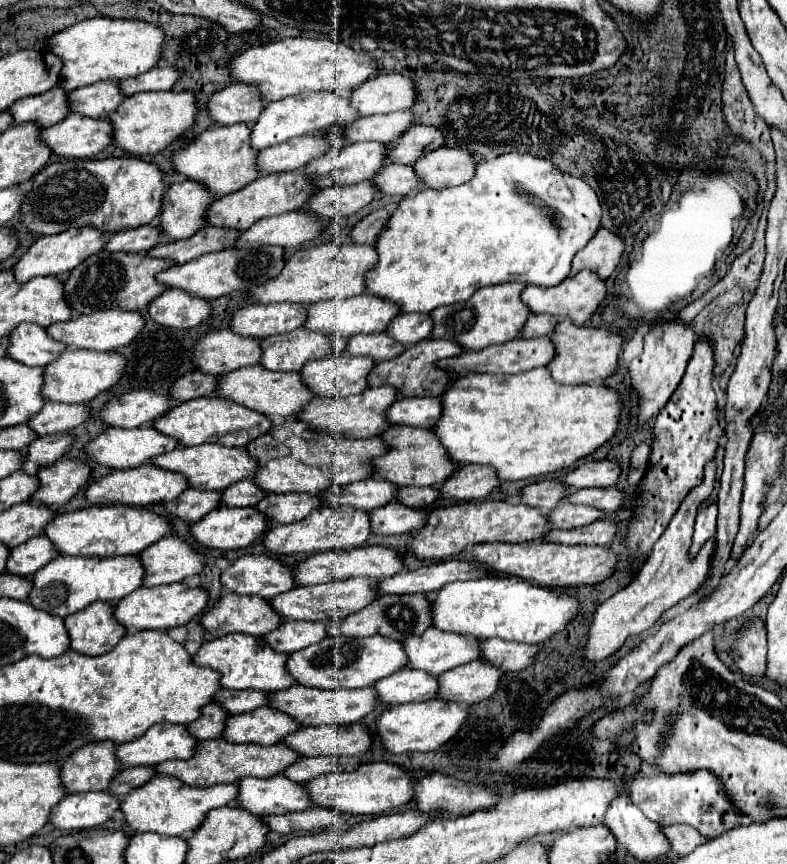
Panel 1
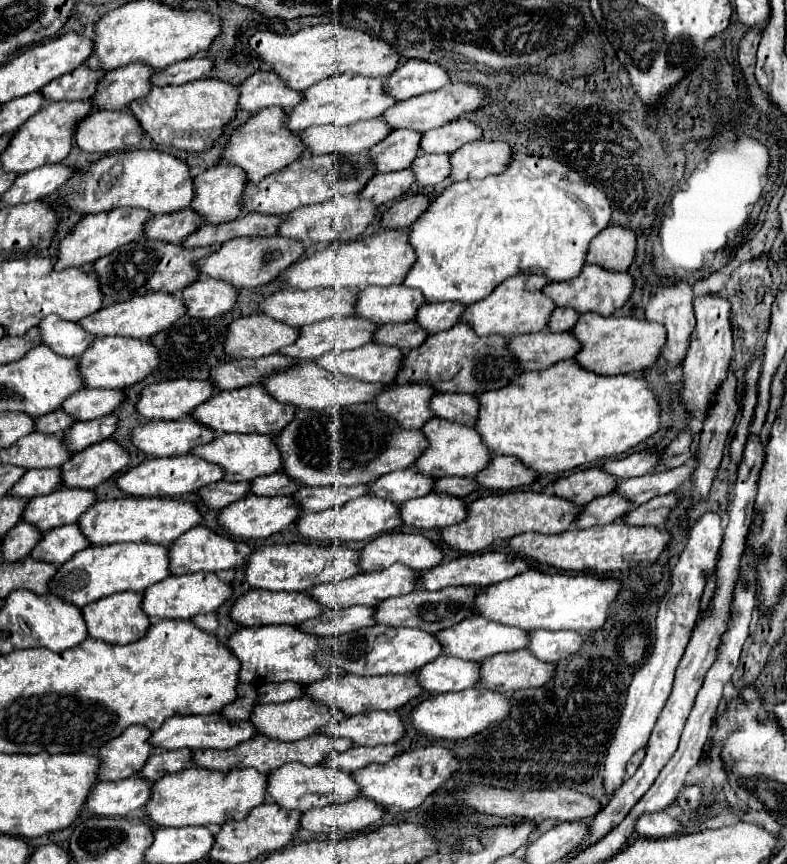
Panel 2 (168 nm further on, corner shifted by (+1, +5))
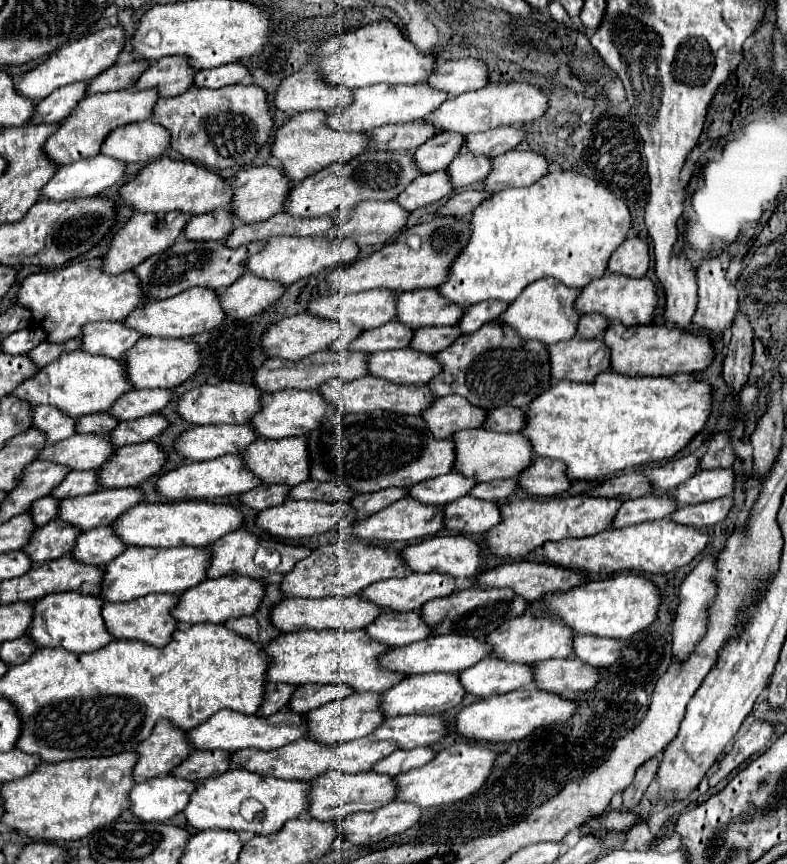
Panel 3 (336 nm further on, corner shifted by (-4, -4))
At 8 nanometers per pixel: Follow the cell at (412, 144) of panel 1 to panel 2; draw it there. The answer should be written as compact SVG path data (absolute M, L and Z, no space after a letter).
M457 118L441 128L423 132L421 142L419 142L419 154L453 152L461 144L467 144L467 142L479 140L479 138L481 138L481 128L477 128L473 122L469 122L465 118Z

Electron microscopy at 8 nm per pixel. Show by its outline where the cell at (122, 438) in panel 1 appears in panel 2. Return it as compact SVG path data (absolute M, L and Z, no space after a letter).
M153 420L149 424L141 424L131 432L133 446L145 456L179 456L187 454L191 448L207 444L215 438L213 430L195 424L195 420L173 420L161 422Z

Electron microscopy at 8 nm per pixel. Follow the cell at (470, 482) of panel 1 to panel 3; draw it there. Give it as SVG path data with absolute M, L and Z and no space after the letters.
M546 457L536 459L536 463L518 477L518 483L524 493L538 495L538 497L560 495L568 491L572 485L566 473L566 463Z

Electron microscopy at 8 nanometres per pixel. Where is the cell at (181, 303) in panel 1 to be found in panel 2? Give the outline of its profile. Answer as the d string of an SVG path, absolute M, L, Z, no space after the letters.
M199 278L181 290L185 316L189 318L215 318L231 310L237 300L237 290L221 280Z

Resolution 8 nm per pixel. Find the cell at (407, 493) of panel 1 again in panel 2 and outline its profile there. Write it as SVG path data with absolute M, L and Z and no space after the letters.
M439 478L433 482L435 494L447 494L455 498L463 498L473 492L473 478Z

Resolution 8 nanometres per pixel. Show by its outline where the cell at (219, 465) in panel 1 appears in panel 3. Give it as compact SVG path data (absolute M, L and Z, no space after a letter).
M258 439L242 457L252 473L256 473L264 483L286 483L298 485L310 479L310 457L308 439Z

